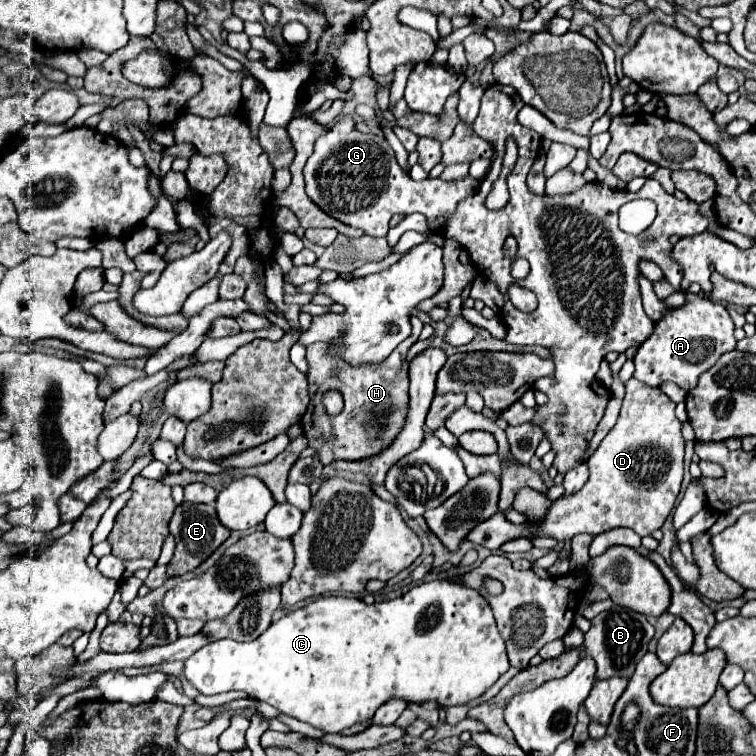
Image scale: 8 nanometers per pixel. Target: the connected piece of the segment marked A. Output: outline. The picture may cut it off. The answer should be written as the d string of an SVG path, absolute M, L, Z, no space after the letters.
M688 293L686 297L688 297L688 303L684 307L672 309L664 319L660 319L654 325L654 333L638 347L638 353L634 357L634 367L636 367L634 377L642 379L646 385L660 387L664 381L672 381L678 387L682 387L684 391L690 391L696 387L700 373L708 371L720 359L720 355L736 349L736 339L732 337L734 323L728 323L732 319L730 319L726 307L720 303L712 303L710 299L706 299L702 295L690 295Z

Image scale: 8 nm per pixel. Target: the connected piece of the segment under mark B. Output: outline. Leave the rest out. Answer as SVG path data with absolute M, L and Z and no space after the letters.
M614 605L608 611L598 613L592 621L590 631L584 635L584 651L596 661L596 679L610 677L632 677L636 663L646 655L648 643L654 637L654 627L642 613Z

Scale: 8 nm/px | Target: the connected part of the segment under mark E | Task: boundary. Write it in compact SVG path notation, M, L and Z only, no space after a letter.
M184 501L182 505L176 507L174 517L170 521L170 533L176 539L176 553L174 553L172 561L168 563L168 569L166 569L168 577L178 577L178 575L194 571L230 537L230 529L218 521L216 509L212 505L194 505L188 501Z

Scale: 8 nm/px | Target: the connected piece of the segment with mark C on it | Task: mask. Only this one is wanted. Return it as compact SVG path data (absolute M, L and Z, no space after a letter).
M436 579L412 587L398 599L372 605L356 597L320 597L284 615L254 641L238 643L220 639L208 643L186 659L184 675L202 695L240 689L252 699L274 705L284 715L310 723L326 733L340 733L354 723L370 719L392 697L408 703L434 699L442 707L468 703L490 689L508 667L506 645L486 599L462 583Z

